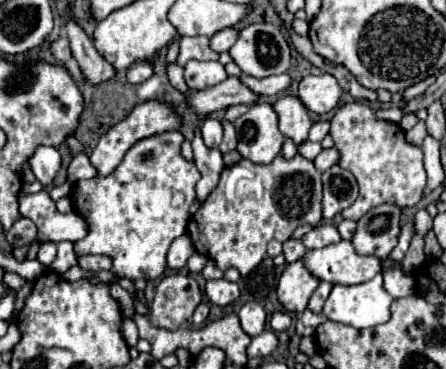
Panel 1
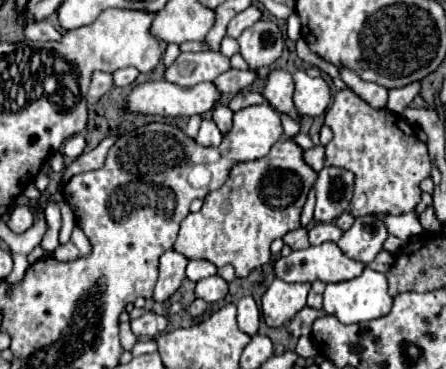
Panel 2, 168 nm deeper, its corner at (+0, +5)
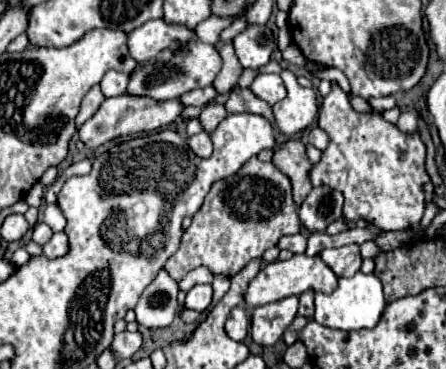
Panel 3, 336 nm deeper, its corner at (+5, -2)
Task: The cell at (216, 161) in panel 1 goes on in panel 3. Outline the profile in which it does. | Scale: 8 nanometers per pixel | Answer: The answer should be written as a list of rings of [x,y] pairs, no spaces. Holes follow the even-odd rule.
[[[120,95],[120,97],[112,97],[106,99],[100,109],[96,111],[96,115],[92,115],[82,127],[78,127],[78,137],[80,141],[90,147],[96,149],[106,141],[112,141],[114,137],[126,137],[126,135],[148,135],[160,127],[170,125],[182,111],[182,103],[178,99],[170,99],[170,101],[152,101],[148,97],[130,97],[130,95]]]

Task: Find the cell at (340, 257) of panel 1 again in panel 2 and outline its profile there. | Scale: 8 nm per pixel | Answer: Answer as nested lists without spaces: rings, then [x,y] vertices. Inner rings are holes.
[[[335,242],[295,250],[275,262],[275,274],[285,282],[343,282],[361,276],[367,264],[351,260]]]

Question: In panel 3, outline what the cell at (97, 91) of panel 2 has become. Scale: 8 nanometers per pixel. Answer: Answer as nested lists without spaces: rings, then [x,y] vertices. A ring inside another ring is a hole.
[[[94,85],[94,87],[86,93],[86,97],[82,99],[82,107],[80,107],[78,115],[76,115],[76,125],[82,125],[86,119],[90,119],[90,117],[98,111],[98,107],[102,105],[102,101],[104,101],[104,95],[102,95],[100,87]]]

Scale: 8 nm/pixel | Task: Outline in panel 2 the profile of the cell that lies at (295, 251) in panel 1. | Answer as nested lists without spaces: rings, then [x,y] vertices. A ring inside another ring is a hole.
[[[297,228],[293,232],[287,232],[283,236],[283,242],[287,246],[291,246],[291,250],[301,250],[301,248],[309,248],[309,240],[307,240],[307,230],[305,228]]]

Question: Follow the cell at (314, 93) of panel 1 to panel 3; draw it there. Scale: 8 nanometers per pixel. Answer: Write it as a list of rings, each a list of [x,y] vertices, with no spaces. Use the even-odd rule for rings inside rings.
[[[288,69],[282,71],[288,95],[272,105],[276,129],[284,135],[294,135],[310,127],[318,115],[318,99],[314,89],[300,87],[296,75]]]

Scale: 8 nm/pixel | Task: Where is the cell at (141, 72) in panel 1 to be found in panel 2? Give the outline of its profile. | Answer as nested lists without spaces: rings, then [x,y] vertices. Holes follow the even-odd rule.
[[[129,66],[129,68],[121,68],[121,70],[115,70],[113,72],[113,80],[117,86],[129,86],[135,82],[135,78],[139,76],[139,70],[135,66]]]

